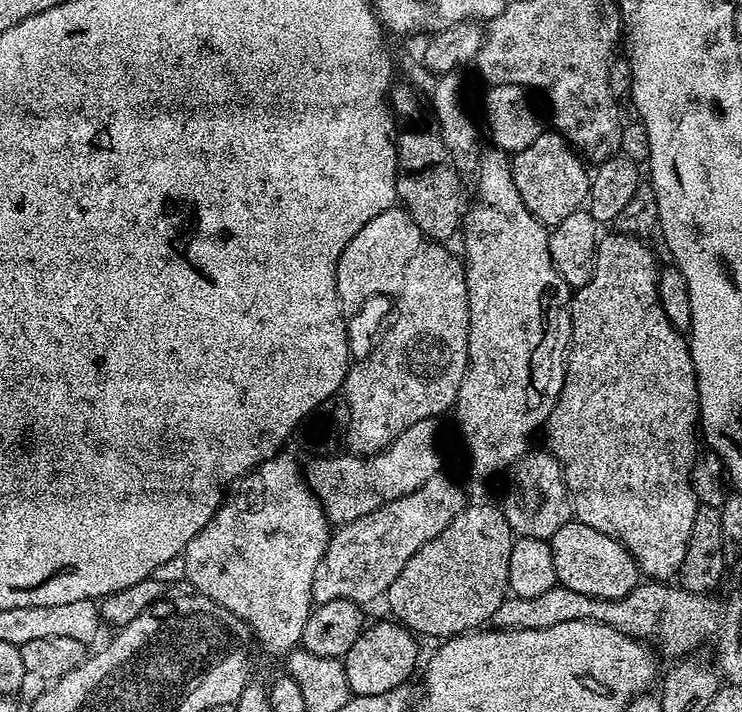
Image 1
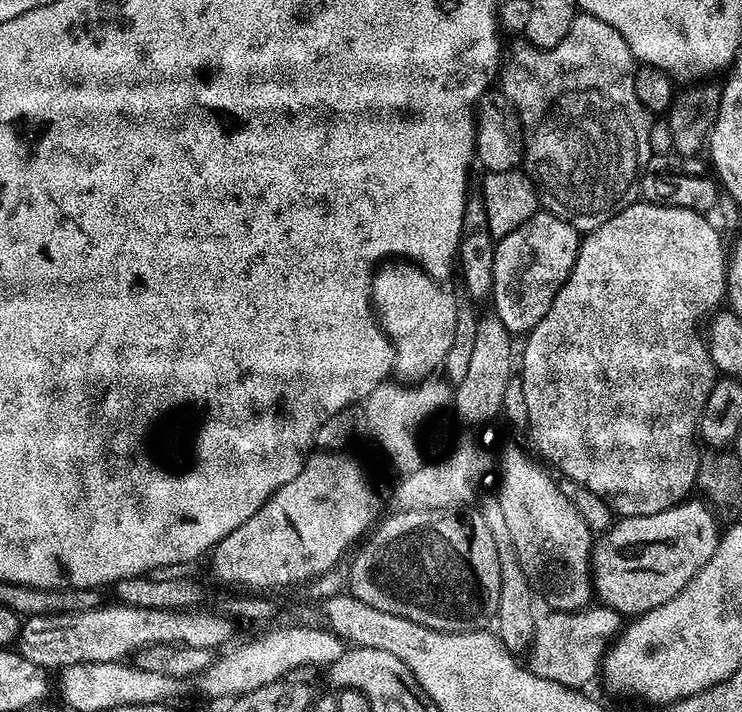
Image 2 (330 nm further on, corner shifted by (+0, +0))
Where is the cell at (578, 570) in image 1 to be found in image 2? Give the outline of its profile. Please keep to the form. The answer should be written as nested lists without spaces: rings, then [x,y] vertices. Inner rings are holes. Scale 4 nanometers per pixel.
[[[689,498],[684,503],[676,504],[658,514],[617,519],[608,531],[595,541],[592,549],[590,571],[598,600],[600,596],[599,603],[603,607],[613,608],[621,617],[635,618],[650,611],[654,606],[662,606],[662,602],[670,602],[670,598],[674,598],[674,594],[683,590],[690,578],[694,578],[694,574],[698,574],[698,570],[702,570],[702,566],[710,562],[714,550],[720,544],[722,532],[721,529],[716,529],[715,518],[717,519],[713,509],[707,503]]]

